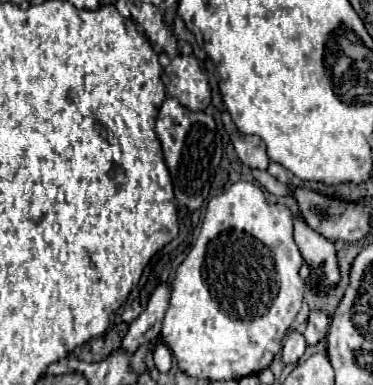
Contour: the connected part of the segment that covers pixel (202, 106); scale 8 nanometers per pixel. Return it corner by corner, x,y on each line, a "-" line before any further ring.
176,56
162,74
164,86
188,110
206,110
210,104
210,84
206,72
194,56

